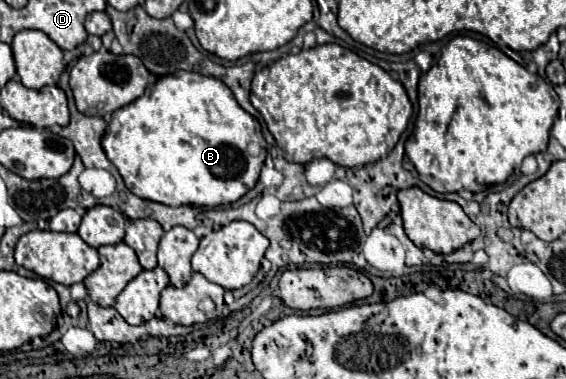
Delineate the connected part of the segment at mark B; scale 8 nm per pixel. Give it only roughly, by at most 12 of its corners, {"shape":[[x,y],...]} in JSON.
{"shape":[[158,77],[104,153],[142,199],[234,203],[260,123],[220,79]]}

